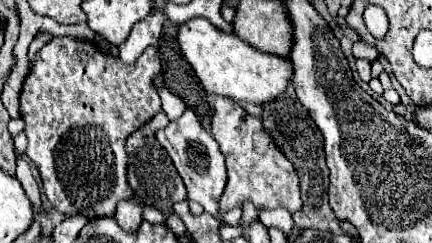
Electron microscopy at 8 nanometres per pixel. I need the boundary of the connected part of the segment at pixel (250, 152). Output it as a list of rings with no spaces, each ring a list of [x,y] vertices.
[[[215,98],[211,116],[211,136],[217,140],[227,162],[227,186],[221,196],[221,212],[253,202],[257,210],[285,208],[291,214],[301,212],[303,200],[299,190],[299,176],[283,150],[275,144],[269,130],[263,128],[261,118],[249,116],[243,106],[231,98]]]

